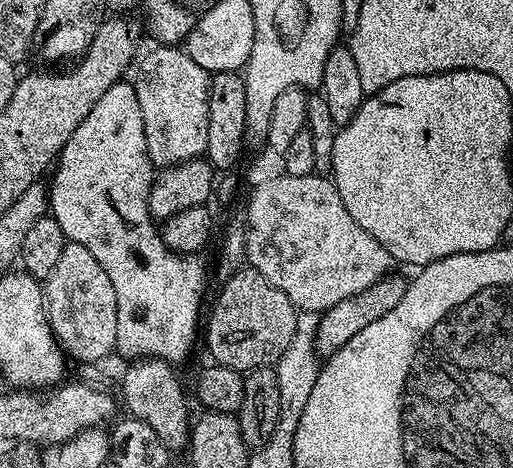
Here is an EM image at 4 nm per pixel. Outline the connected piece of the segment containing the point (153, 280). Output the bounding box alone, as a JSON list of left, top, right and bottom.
[48,79,204,363]

